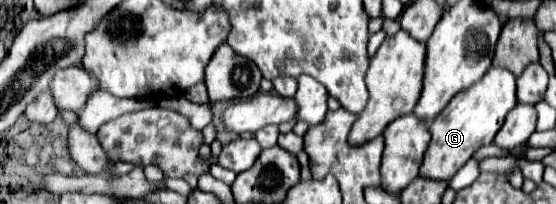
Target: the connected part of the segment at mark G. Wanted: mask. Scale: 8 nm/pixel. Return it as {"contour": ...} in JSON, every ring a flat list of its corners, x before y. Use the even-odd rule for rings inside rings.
{"contour":[[489,69,473,87,457,93,451,103,429,123,431,143,423,157,419,175,437,181,451,181,453,175,471,159,471,155,493,141,505,115,517,105,515,77,507,69]]}

